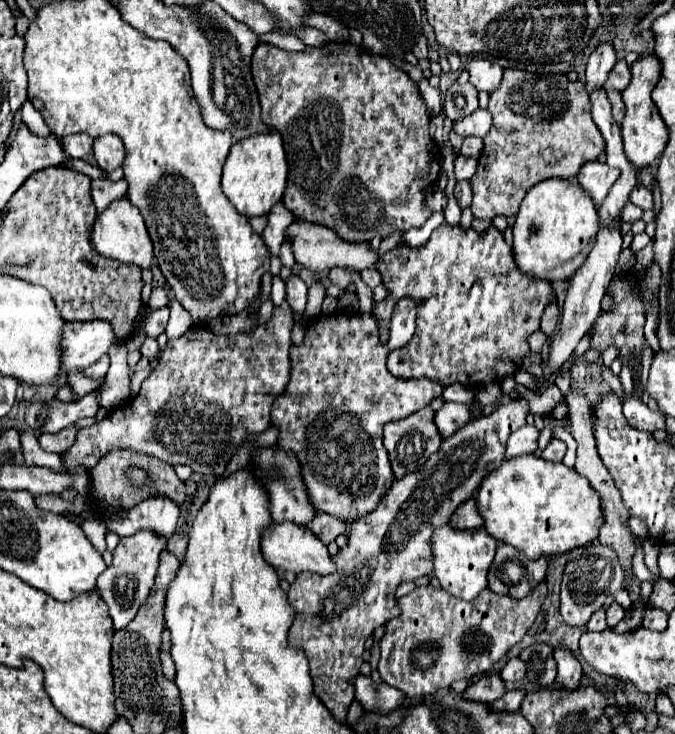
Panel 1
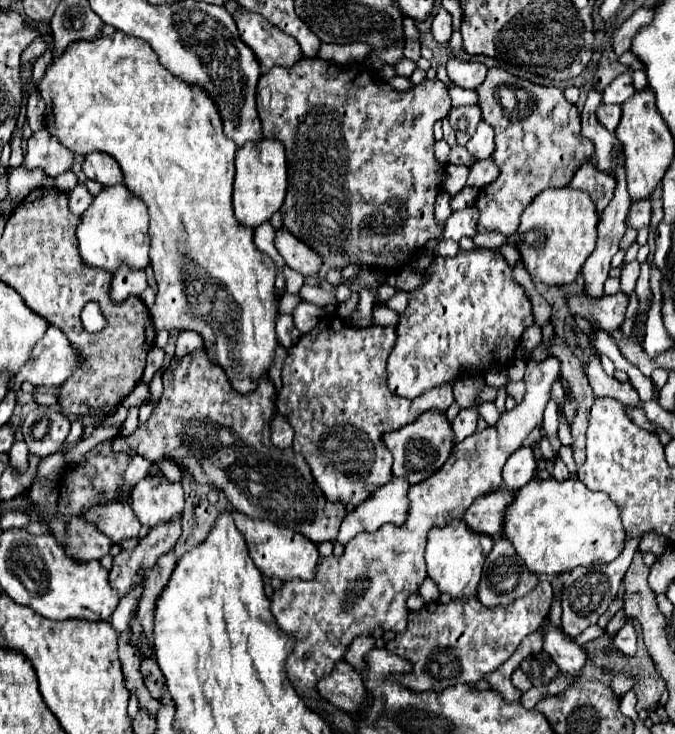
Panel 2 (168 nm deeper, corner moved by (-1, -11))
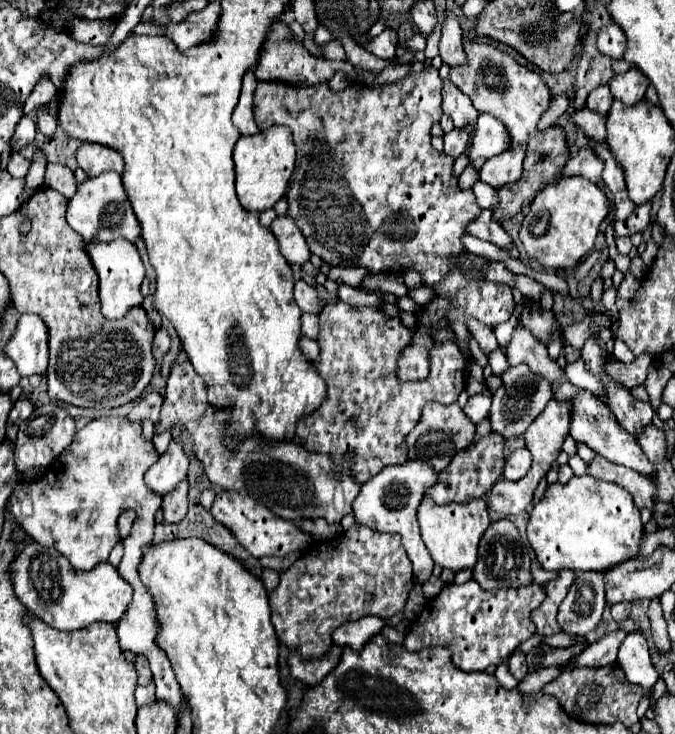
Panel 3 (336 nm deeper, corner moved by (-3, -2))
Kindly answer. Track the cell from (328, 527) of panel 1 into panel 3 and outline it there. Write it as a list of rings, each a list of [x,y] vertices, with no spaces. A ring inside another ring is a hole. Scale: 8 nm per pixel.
[[[414,460],[414,462],[404,462],[400,466],[386,466],[384,470],[380,470],[380,474],[376,474],[376,478],[370,478],[366,484],[362,484],[360,494],[354,500],[352,506],[352,514],[354,520],[358,524],[370,526],[374,530],[380,532],[398,532],[402,534],[402,544],[408,552],[408,558],[412,560],[414,566],[414,576],[416,580],[422,584],[432,576],[432,568],[434,562],[420,538],[420,526],[416,522],[416,510],[420,506],[420,500],[426,492],[428,486],[432,486],[436,482],[436,472],[426,466],[426,462]]]

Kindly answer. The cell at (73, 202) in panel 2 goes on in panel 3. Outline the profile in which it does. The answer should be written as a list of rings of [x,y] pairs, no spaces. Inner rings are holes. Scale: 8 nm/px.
[[[46,164],[46,178],[44,178],[44,184],[46,186],[52,186],[56,188],[58,192],[62,192],[66,198],[72,198],[72,194],[76,192],[76,178],[74,178],[74,172],[68,168],[68,166],[62,166],[62,164]]]

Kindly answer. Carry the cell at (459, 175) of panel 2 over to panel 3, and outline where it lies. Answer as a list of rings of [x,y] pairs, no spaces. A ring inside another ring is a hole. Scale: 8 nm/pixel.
[[[480,114],[468,156],[469,160],[476,160],[480,156],[492,158],[508,148],[510,148],[510,138],[508,138],[506,128],[500,126],[500,122],[492,118],[490,114]]]

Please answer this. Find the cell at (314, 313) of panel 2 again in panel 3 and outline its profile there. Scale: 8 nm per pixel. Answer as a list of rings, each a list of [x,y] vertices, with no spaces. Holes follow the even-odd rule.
[[[302,314],[302,334],[316,340],[318,336],[318,316],[316,314]]]

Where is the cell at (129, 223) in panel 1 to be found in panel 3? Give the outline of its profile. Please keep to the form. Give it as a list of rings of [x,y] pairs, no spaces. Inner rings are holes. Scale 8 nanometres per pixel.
[[[104,172],[78,184],[78,192],[68,202],[66,220],[86,242],[102,242],[110,238],[126,238],[130,242],[136,242],[142,234],[142,226],[138,224],[138,218],[122,186],[122,176],[116,172]]]

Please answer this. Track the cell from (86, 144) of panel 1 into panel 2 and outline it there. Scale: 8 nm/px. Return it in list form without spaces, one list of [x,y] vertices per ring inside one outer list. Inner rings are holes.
[[[46,129],[36,131],[28,139],[28,151],[24,155],[24,167],[28,169],[42,169],[50,177],[58,177],[60,173],[68,171],[74,163],[74,155],[58,143],[54,135]]]

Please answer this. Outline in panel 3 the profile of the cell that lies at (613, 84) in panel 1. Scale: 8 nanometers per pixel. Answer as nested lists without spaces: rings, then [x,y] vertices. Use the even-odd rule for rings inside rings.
[[[630,68],[622,74],[614,74],[612,80],[608,82],[612,96],[624,104],[640,102],[644,98],[648,84],[650,84],[648,78],[644,78],[644,74],[638,68]]]

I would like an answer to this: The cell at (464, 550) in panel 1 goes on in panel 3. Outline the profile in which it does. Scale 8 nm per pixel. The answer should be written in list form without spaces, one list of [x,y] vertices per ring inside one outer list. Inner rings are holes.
[[[424,498],[418,508],[418,522],[420,522],[422,540],[428,548],[434,564],[440,568],[448,568],[452,572],[474,568],[474,564],[478,560],[480,538],[484,536],[484,530],[492,524],[486,502],[482,498],[464,502],[464,504],[450,502],[450,504],[442,504],[442,506]]]

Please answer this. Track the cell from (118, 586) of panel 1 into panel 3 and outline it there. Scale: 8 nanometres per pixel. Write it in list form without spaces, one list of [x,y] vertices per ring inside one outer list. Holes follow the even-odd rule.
[[[186,480],[174,492],[162,498],[162,510],[164,510],[164,522],[168,524],[178,524],[186,518],[186,512],[188,512],[188,482]]]

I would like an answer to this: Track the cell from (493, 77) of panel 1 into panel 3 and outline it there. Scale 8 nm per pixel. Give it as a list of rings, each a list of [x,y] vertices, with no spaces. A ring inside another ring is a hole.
[[[446,12],[446,22],[442,26],[440,38],[440,58],[448,66],[464,64],[464,46],[462,46],[462,28],[452,12]]]

